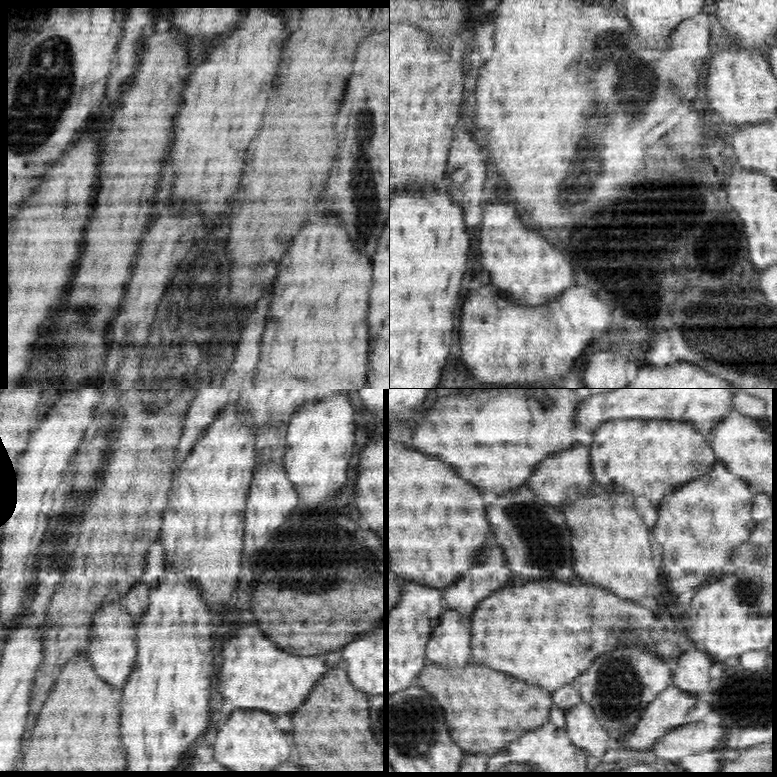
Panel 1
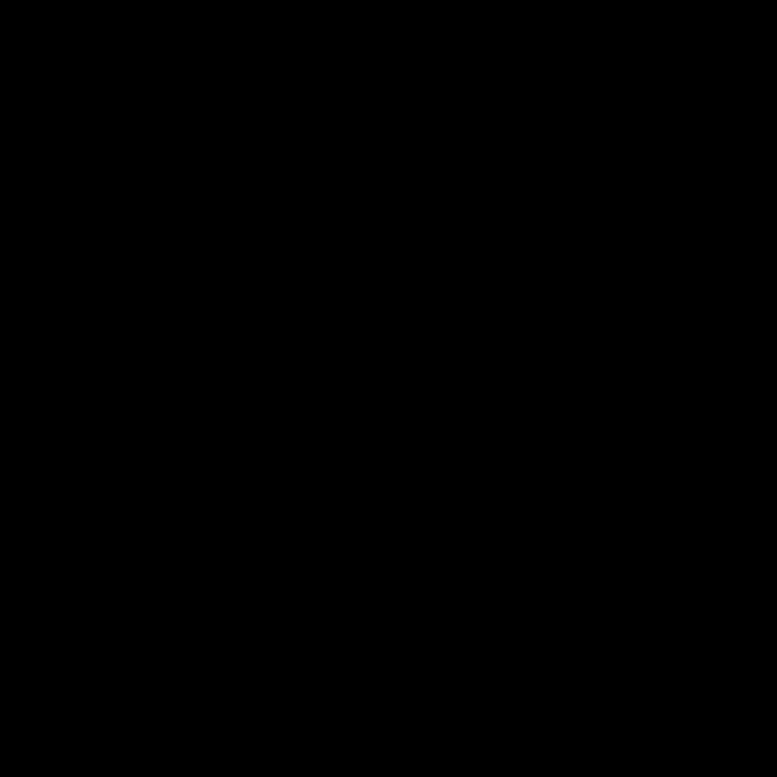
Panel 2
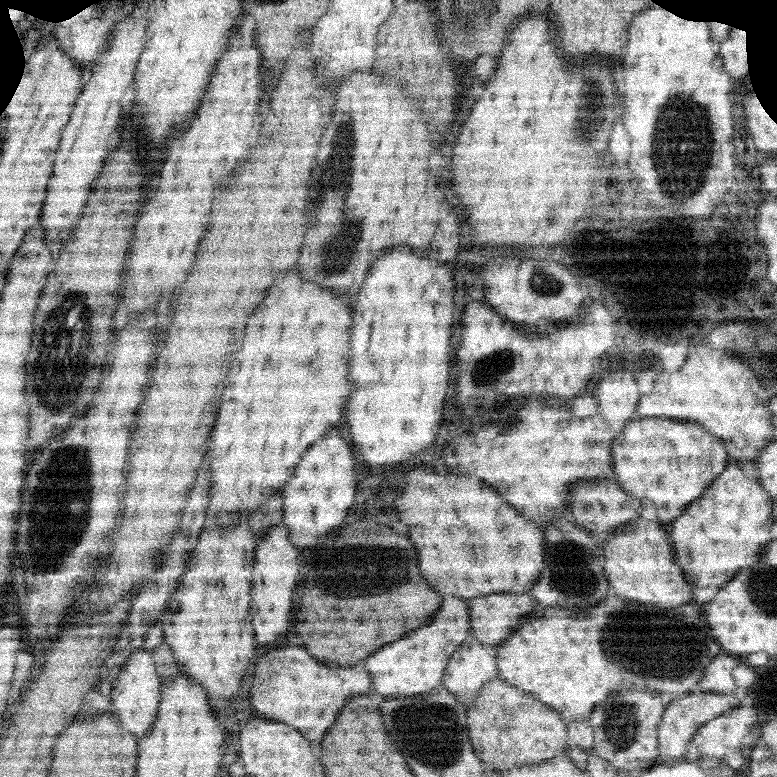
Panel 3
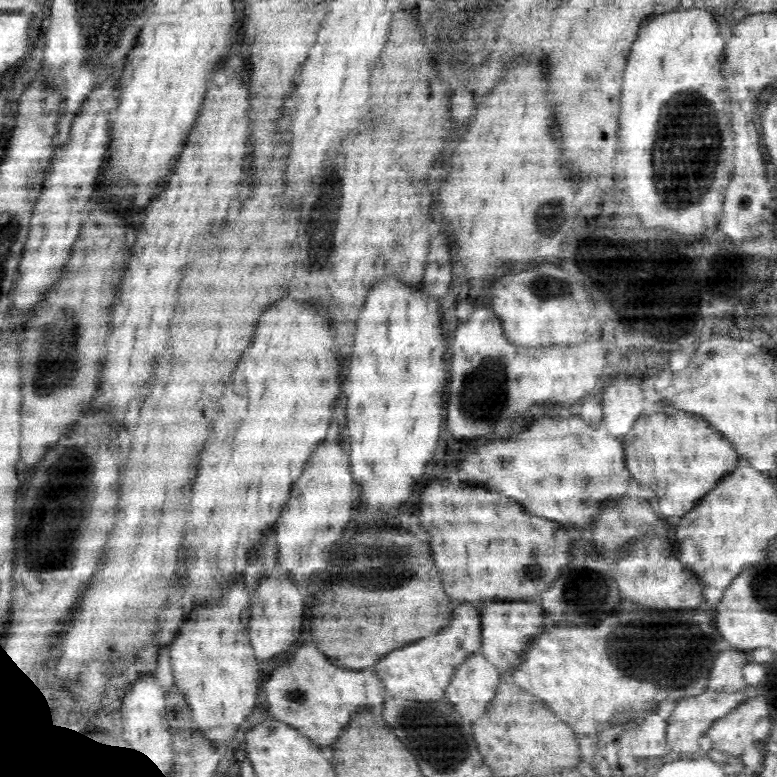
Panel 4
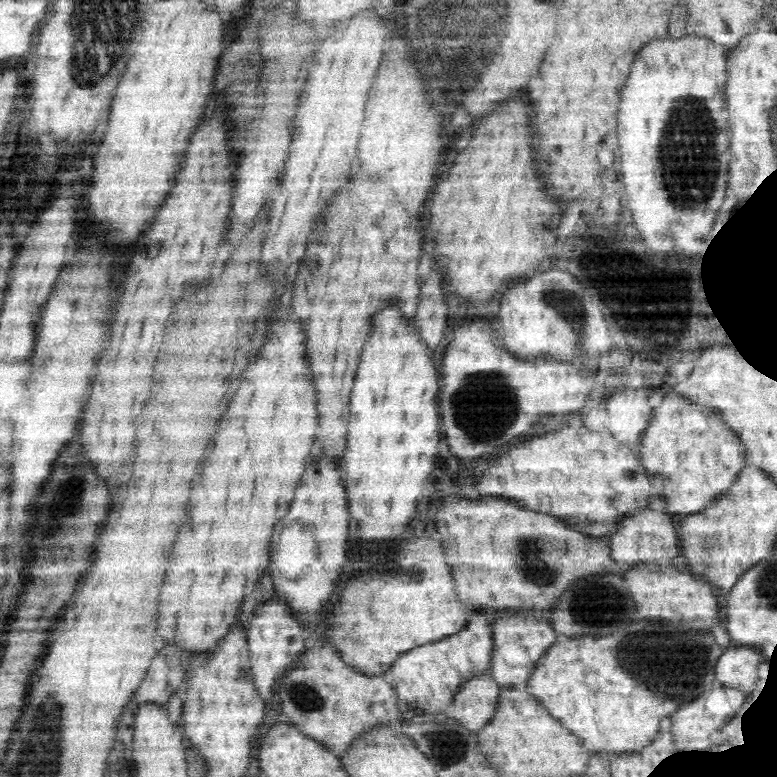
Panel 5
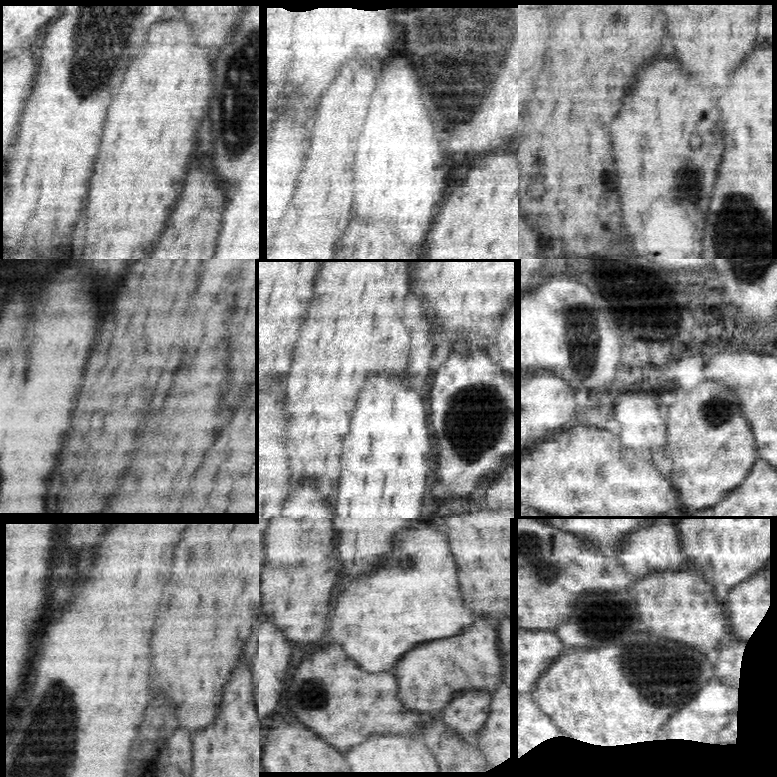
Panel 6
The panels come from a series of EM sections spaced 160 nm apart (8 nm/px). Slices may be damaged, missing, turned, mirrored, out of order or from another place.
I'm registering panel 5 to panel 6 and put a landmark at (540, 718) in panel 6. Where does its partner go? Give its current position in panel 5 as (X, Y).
(547, 718)

